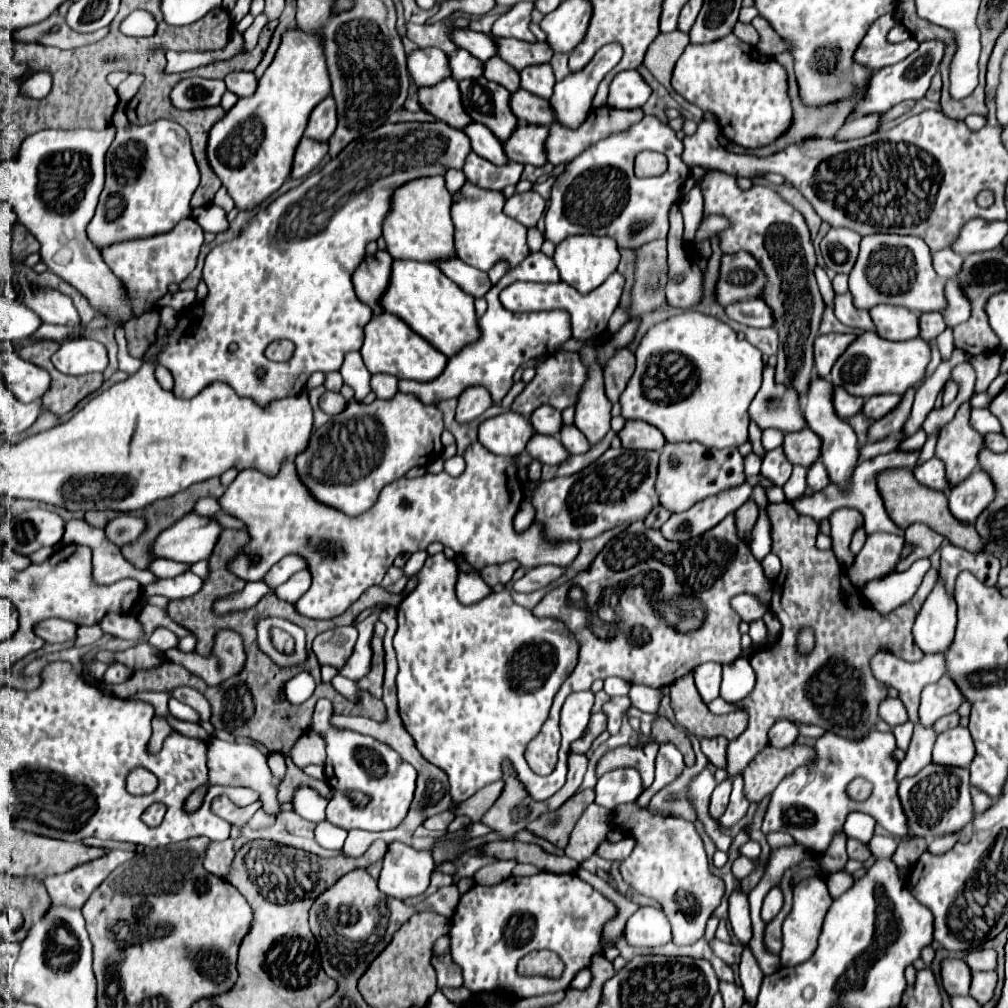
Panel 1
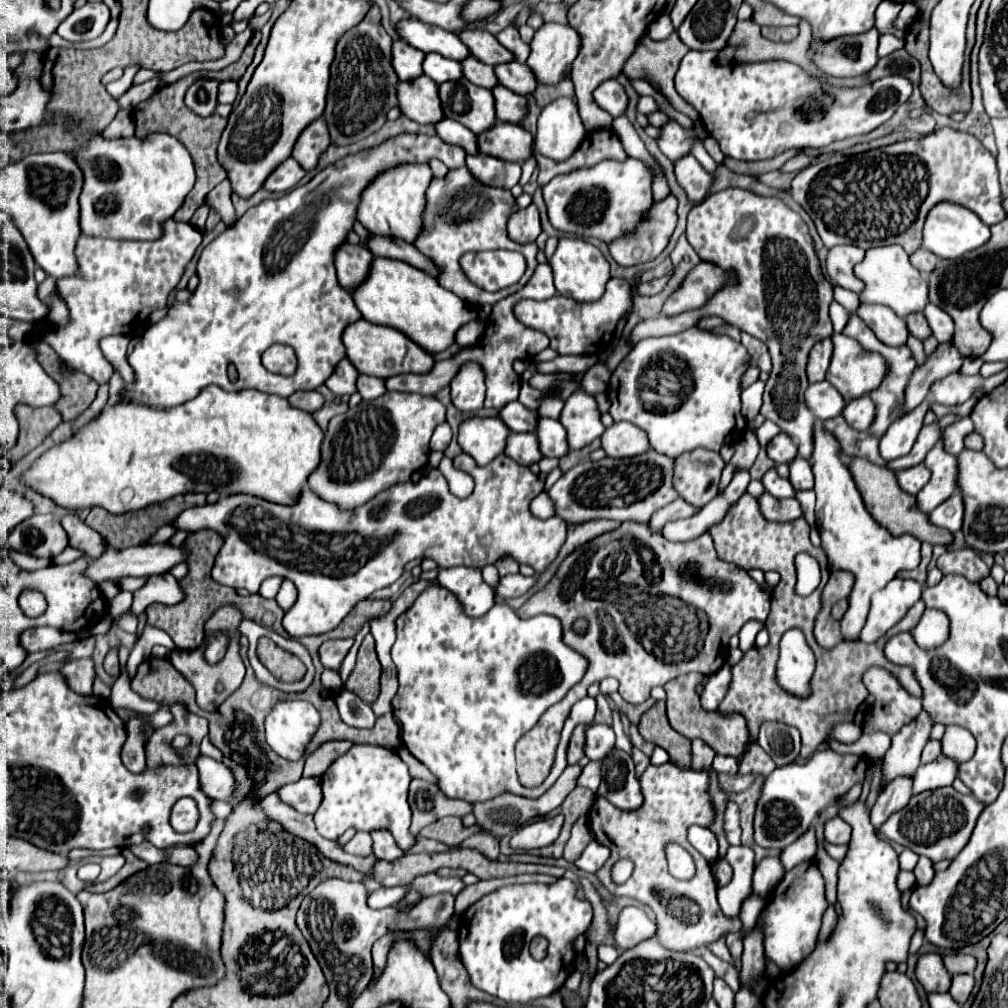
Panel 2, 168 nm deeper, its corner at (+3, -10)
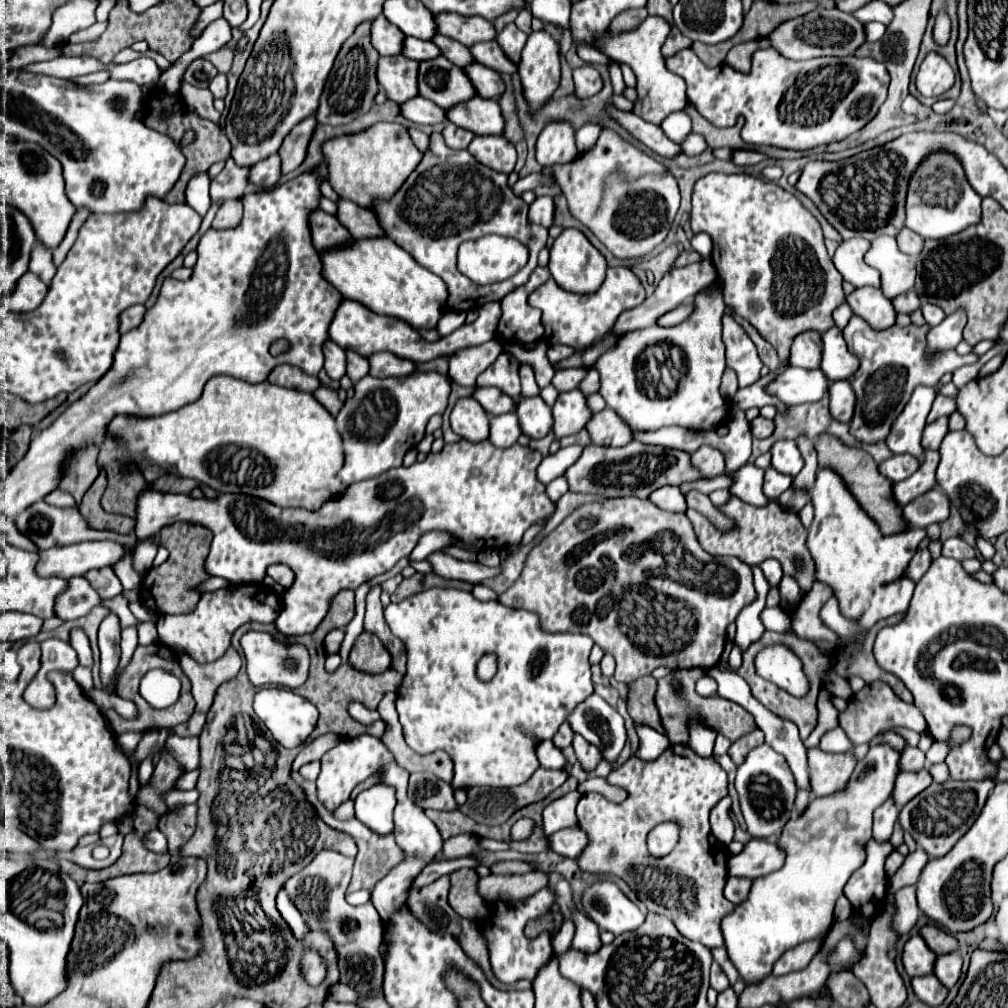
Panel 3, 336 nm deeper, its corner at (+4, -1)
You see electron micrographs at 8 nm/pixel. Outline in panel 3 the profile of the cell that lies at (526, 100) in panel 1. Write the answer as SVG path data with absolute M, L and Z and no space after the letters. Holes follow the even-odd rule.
M473 62L473 64L465 66L463 72L465 72L467 78L471 80L471 84L473 84L473 88L475 88L475 92L477 92L479 96L499 98L499 96L503 94L503 90L505 90L505 84L503 84L503 80L499 78L499 74L497 74L495 70L491 70L491 68L483 66L483 64Z

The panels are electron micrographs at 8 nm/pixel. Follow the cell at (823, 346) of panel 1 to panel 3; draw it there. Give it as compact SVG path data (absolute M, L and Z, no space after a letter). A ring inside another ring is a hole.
M815 330L801 332L793 338L791 350L789 350L789 366L799 368L819 368L821 356L821 334Z

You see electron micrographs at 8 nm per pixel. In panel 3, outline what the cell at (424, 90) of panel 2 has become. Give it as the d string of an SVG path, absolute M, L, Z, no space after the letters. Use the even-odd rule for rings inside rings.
M381 56L377 62L379 88L387 92L387 98L403 104L417 96L417 62L405 56Z

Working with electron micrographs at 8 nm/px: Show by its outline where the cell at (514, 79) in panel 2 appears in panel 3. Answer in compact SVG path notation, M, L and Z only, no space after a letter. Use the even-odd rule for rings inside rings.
M495 40L477 42L469 50L471 50L471 54L473 54L473 58L477 62L481 62L481 64L497 70L497 72L507 72L507 74L517 72L517 66L503 56L503 52L501 52L501 48L499 48L499 44Z

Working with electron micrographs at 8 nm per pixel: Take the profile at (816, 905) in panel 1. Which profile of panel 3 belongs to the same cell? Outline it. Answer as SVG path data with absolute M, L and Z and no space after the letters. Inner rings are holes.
M871 746L867 756L857 762L843 790L811 798L809 806L785 824L777 842L785 852L783 868L755 878L747 900L737 904L735 910L721 920L729 960L745 984L759 984L769 976L783 952L827 934L843 886L865 862L865 844L871 840L873 812L893 790L899 756L901 754L889 746Z

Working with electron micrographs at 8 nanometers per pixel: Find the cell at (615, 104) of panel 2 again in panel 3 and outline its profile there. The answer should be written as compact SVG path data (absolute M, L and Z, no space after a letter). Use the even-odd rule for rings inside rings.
M589 64L573 68L573 80L575 80L575 96L577 98L591 98L603 86L599 72Z

